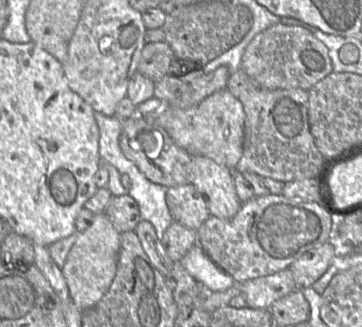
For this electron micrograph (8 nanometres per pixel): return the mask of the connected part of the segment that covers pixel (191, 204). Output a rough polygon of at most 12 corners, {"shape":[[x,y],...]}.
{"shape":[[190,183],[167,188],[173,220],[194,231],[210,217]]}

